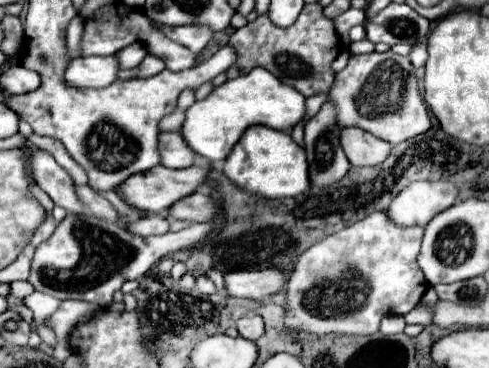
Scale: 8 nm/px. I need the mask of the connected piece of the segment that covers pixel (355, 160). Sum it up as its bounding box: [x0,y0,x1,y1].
[340,127,392,167]

